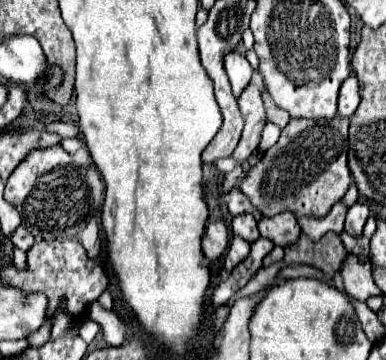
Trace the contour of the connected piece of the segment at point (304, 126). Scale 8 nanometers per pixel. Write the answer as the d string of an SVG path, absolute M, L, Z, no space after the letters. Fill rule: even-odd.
M339 117L331 121L291 119L289 125L281 131L279 141L261 155L249 173L243 173L241 167L235 167L225 175L223 193L229 193L233 187L237 187L265 217L273 217L281 211L291 211L297 217L327 215L331 207L343 199L353 181L347 167L347 127L349 119Z

